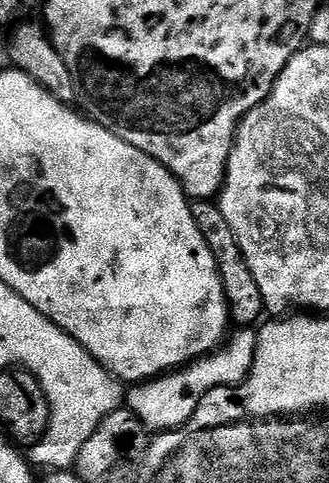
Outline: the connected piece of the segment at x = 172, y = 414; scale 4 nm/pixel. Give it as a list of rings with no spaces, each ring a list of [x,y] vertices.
[[[238,329],[223,342],[216,351],[204,355],[185,367],[177,368],[167,374],[159,375],[145,383],[135,383],[125,392],[124,403],[129,411],[136,413],[145,425],[147,432],[161,433],[174,431],[186,426],[186,422],[196,413],[196,405],[217,387],[237,387],[249,375],[258,344],[258,331],[254,329]]]

